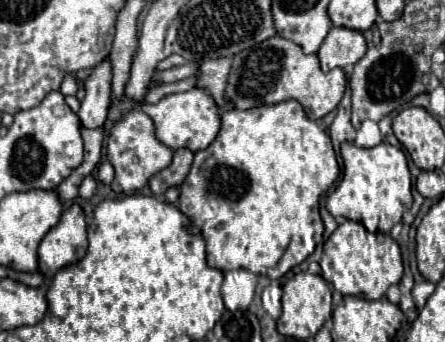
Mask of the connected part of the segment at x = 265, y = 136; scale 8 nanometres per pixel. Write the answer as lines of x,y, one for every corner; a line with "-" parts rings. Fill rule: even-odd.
285,100
279,104
271,104
271,106
269,104
257,106
251,110
237,110
235,108
235,110
223,112
221,114
221,130
219,130
217,138
213,140
213,144
205,150
195,152
191,172
187,174
185,182
181,184
181,198
179,200
181,200
181,210
187,212
193,230
201,232
207,240
207,264
211,268
217,268
223,272
245,268
245,270
251,270
253,274
261,274
261,276
269,274
269,278
275,280
275,278
284,276
287,270
291,270
293,266
301,264
315,250
317,244
323,241
323,222
319,213
319,198
337,178
339,178
339,164
337,164
337,156
335,156
335,150
333,150
333,144
331,144
327,130
321,128
315,120
307,118
303,106
297,100

